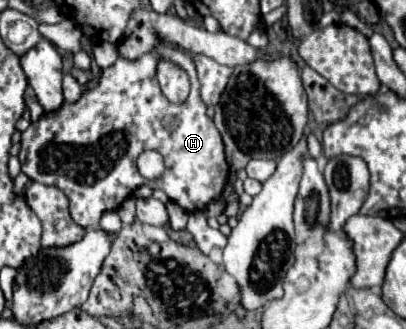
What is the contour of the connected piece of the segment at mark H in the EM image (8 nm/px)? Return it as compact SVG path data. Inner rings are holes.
M162 40L154 46L154 50L142 54L136 60L126 60L124 56L118 56L118 60L102 72L96 88L86 90L80 96L80 100L72 104L64 102L58 110L44 112L36 124L30 124L28 130L22 132L20 144L22 148L20 148L18 158L22 164L22 172L32 182L60 188L68 198L72 220L82 228L96 228L100 222L100 216L106 210L116 210L142 184L164 190L168 198L176 202L178 206L182 206L186 212L204 210L212 200L220 198L228 182L228 174L230 174L226 158L224 158L222 136L216 130L212 118L206 112L206 104L202 104L202 98L200 98L200 82L196 76L192 56L186 50L174 44L162 42ZM158 56L170 58L172 62L180 64L186 72L190 72L192 90L186 102L172 104L162 94L158 80L156 80L156 58ZM144 150L156 150L164 158L166 170L156 180L146 180L136 168L136 158Z

